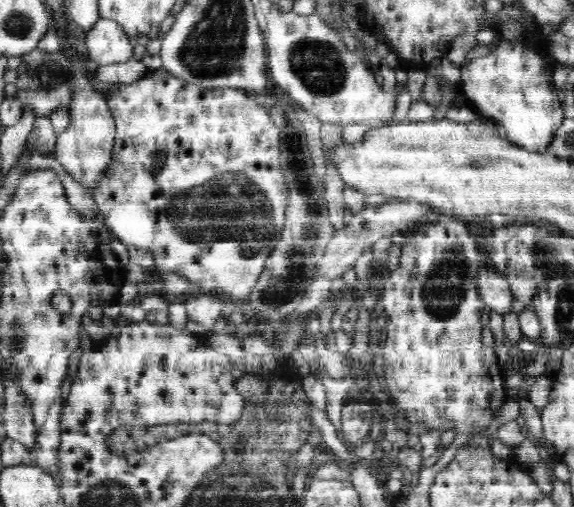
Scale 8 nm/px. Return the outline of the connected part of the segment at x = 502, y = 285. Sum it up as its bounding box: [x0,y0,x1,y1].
[479,268,513,315]

